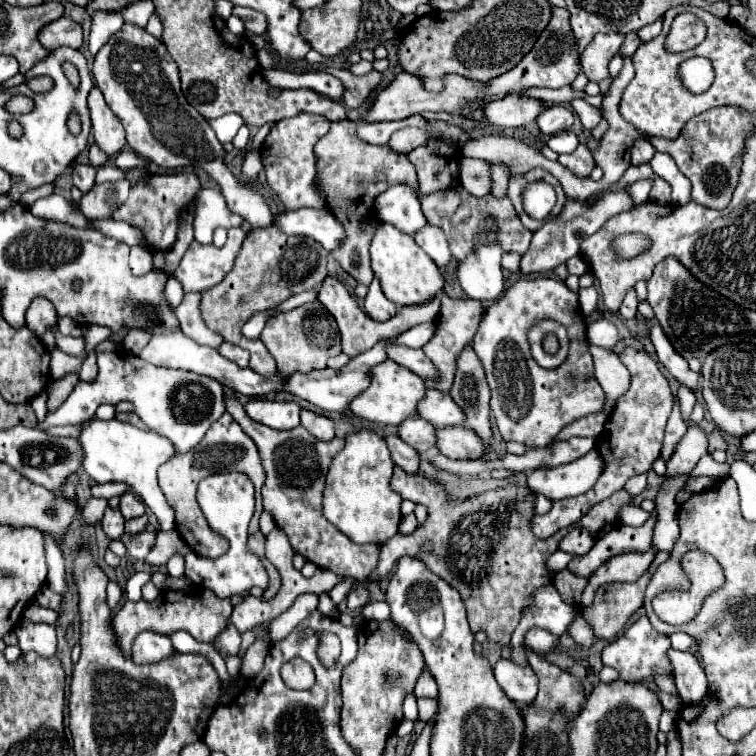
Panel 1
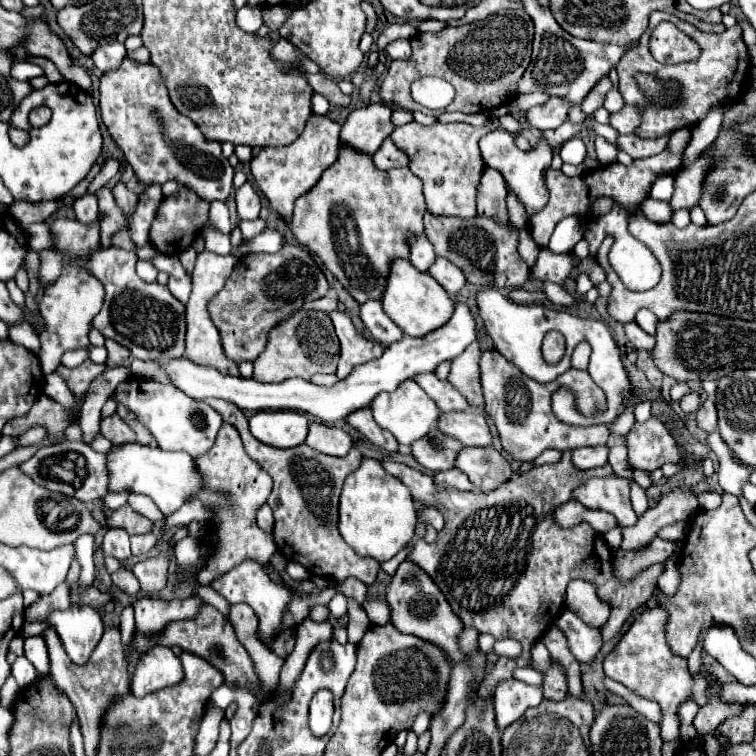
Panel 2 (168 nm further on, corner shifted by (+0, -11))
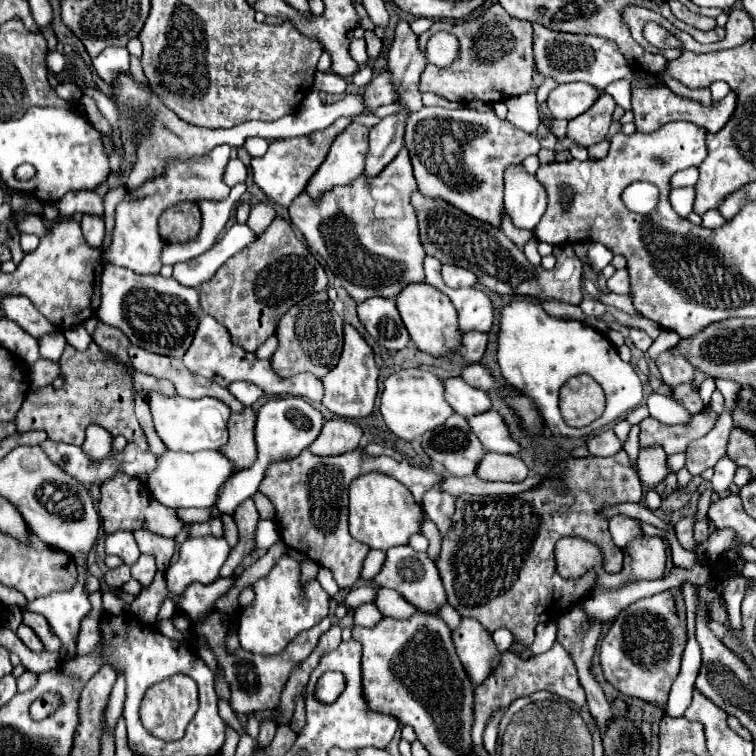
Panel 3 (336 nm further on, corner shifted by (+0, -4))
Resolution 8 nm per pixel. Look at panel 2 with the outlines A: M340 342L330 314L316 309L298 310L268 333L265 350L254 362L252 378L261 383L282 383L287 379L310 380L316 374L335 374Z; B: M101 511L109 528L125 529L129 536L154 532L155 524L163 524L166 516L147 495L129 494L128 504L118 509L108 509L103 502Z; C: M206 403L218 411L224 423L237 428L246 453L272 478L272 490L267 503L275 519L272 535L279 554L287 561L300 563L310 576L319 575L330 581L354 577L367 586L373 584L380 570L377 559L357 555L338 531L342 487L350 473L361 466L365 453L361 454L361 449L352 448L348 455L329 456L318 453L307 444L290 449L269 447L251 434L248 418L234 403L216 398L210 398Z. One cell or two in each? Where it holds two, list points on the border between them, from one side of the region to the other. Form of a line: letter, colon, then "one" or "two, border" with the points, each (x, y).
A: one
B: two, border (127, 504), (142, 514), (156, 523)
C: one

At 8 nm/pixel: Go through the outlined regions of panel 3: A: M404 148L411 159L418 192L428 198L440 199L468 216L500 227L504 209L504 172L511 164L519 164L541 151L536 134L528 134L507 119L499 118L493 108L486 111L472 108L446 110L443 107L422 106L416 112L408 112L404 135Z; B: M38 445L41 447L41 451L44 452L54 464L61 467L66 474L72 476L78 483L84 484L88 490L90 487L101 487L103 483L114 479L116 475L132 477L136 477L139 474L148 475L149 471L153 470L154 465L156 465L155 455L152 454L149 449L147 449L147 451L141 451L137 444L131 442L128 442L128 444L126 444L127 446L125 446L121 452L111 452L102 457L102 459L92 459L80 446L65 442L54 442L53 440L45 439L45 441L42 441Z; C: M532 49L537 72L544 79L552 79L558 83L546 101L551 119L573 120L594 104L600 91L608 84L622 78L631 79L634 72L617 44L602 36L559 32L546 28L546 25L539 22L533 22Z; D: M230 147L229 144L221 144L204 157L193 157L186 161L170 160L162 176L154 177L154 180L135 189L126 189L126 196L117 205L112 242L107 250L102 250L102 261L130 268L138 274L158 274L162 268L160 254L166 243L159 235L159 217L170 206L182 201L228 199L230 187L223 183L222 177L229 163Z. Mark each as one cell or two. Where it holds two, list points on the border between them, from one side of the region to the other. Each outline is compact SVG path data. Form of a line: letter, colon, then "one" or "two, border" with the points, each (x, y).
A: one
B: one
C: two, border (558, 84), (571, 81), (585, 81), (599, 91)
D: one

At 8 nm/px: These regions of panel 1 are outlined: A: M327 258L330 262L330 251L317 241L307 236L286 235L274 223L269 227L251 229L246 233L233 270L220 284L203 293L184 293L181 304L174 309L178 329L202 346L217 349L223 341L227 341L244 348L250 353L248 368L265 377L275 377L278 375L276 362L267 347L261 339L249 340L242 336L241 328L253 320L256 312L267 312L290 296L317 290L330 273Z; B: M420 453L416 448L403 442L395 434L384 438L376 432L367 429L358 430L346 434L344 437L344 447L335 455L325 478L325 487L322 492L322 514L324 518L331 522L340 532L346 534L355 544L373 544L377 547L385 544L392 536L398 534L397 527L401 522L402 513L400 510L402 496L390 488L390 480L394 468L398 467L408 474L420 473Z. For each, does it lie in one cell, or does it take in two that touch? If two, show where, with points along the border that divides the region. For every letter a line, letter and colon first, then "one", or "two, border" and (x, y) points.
A: two, border (202, 293), (199, 300), (200, 316), (204, 323), (224, 340)
B: two, border (385, 438), (390, 458), (396, 466)

